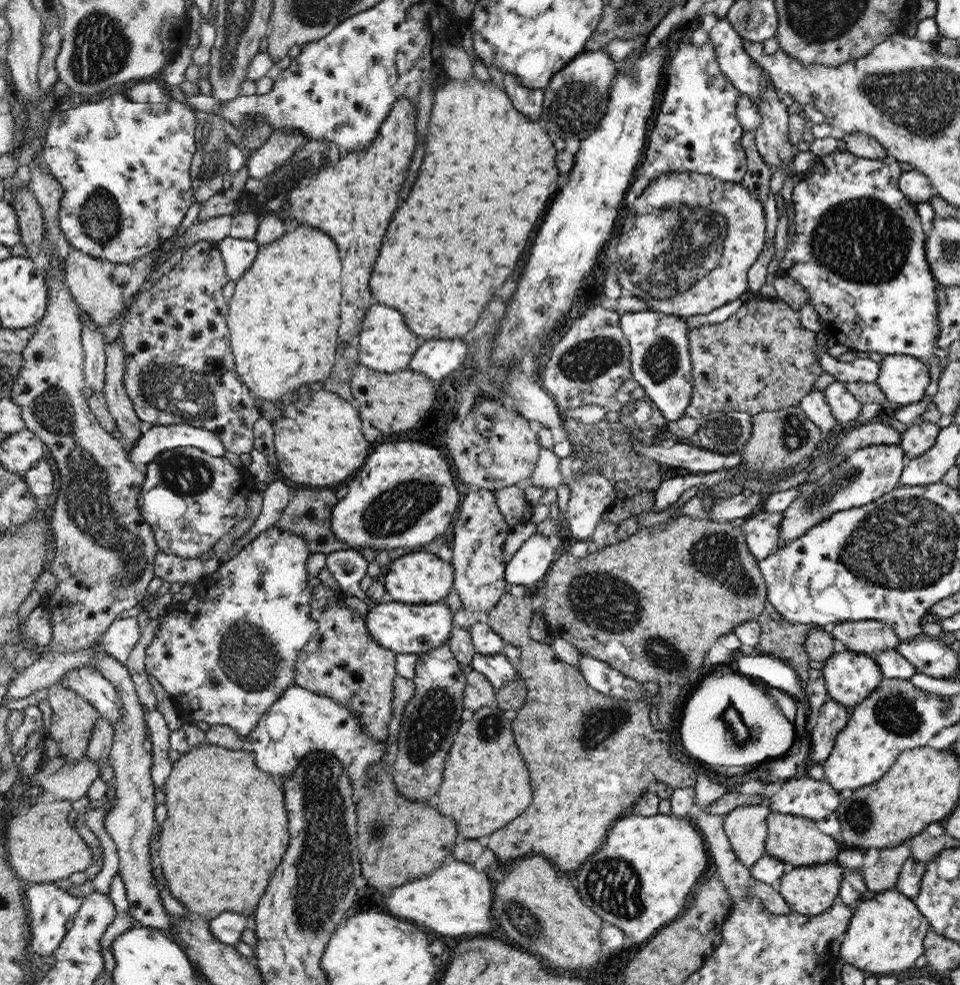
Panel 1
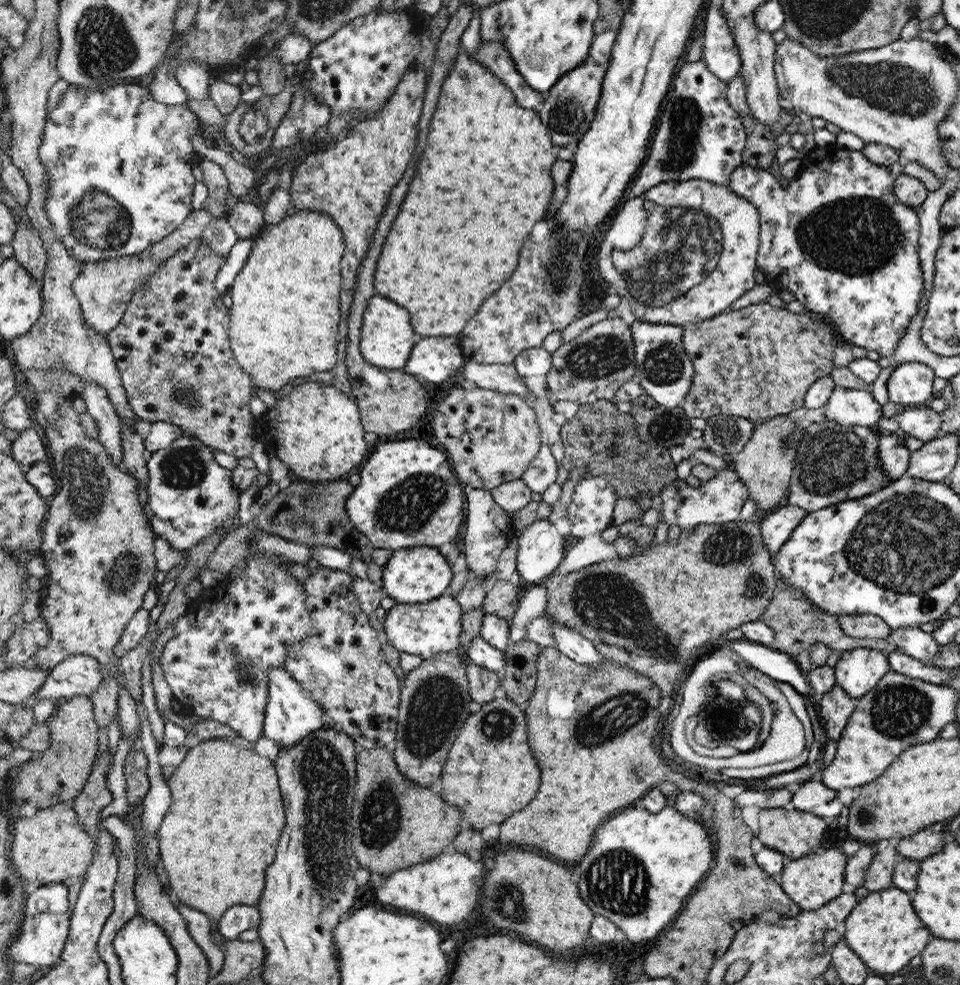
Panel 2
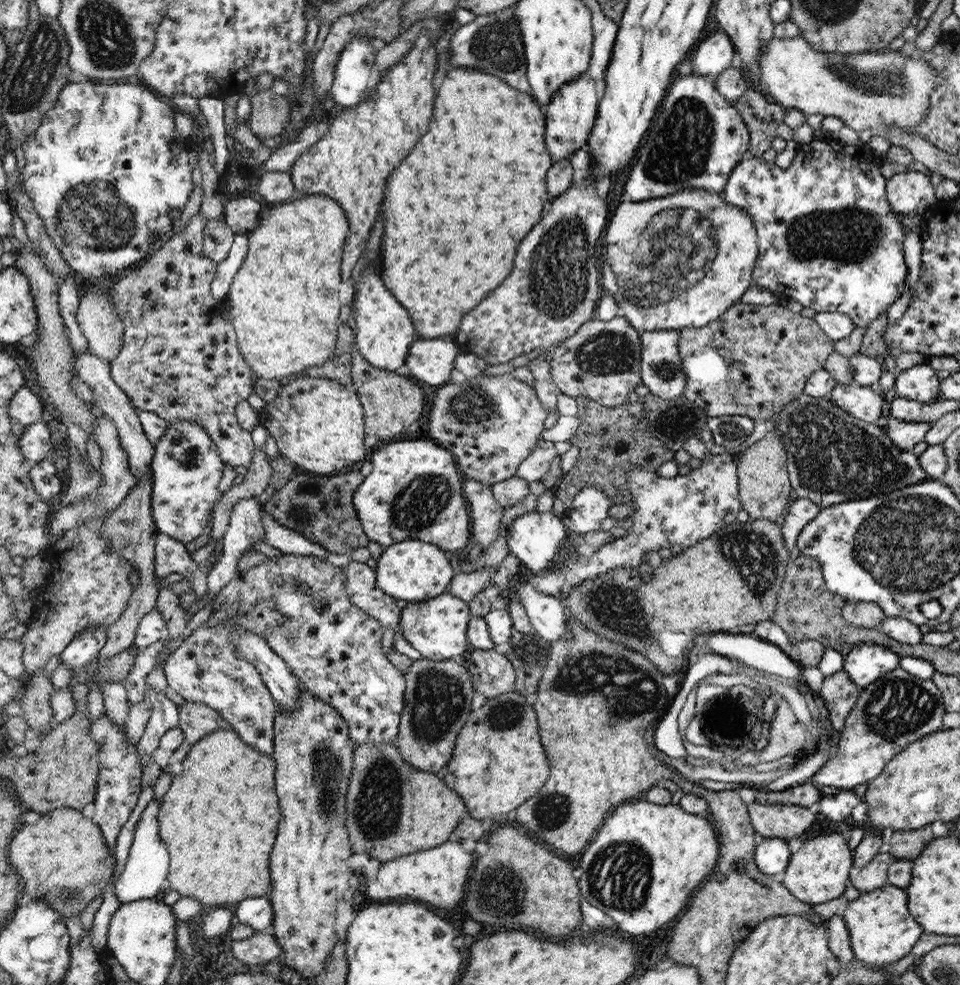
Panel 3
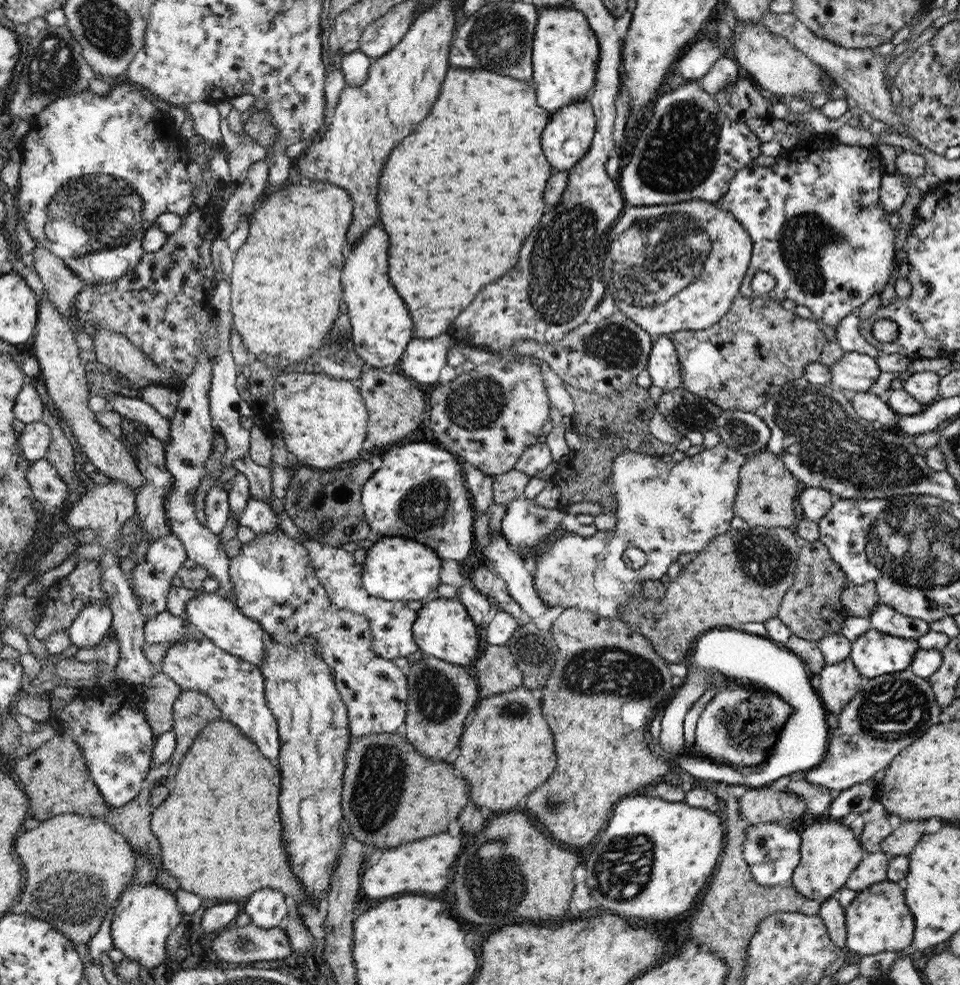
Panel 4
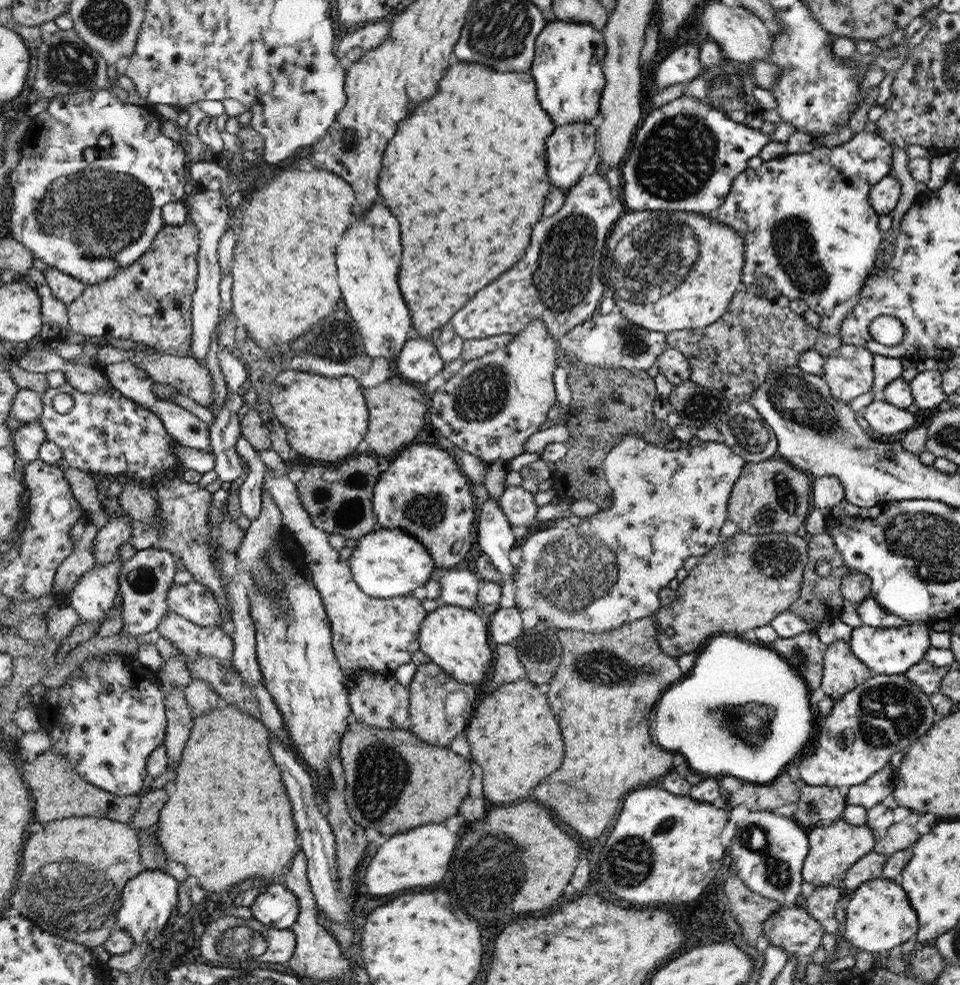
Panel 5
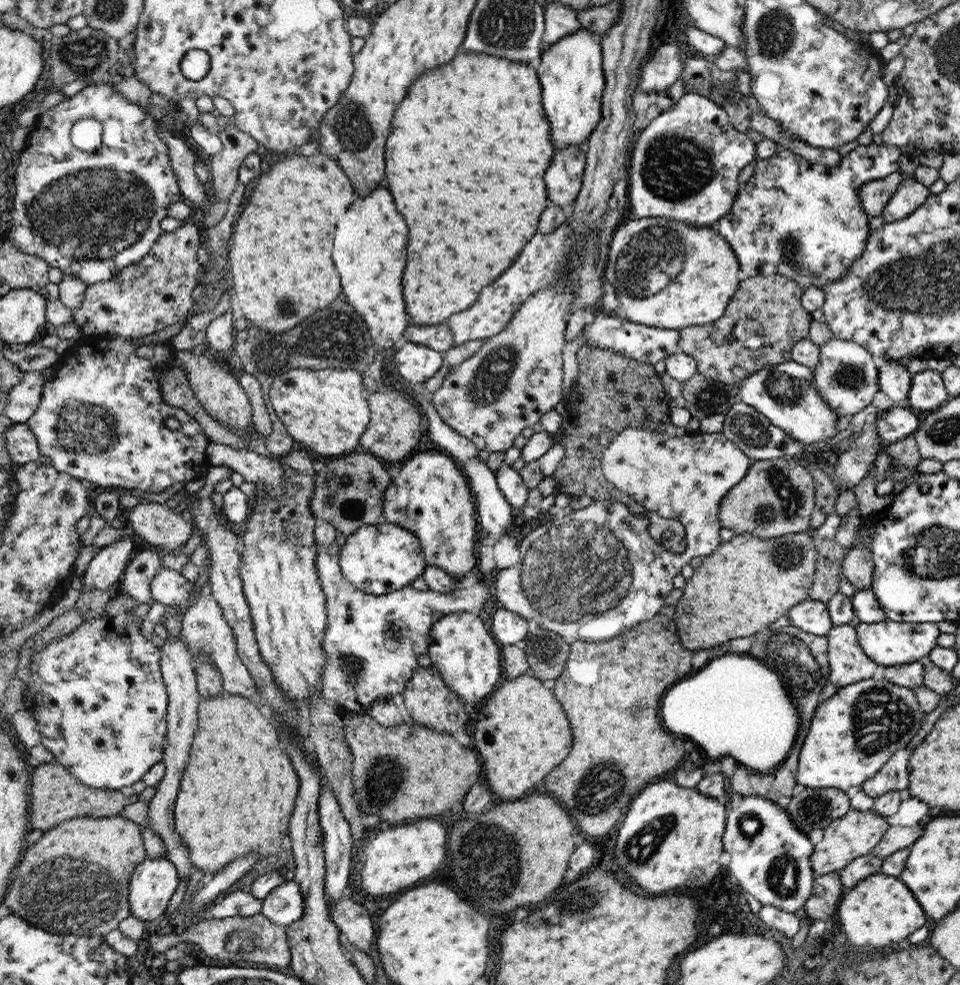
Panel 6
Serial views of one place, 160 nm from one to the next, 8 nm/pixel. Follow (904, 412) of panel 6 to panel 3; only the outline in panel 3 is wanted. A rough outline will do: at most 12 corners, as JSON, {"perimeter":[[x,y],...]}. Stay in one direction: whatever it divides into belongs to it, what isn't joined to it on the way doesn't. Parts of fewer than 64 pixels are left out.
{"perimeter":[[837,384],[829,398],[860,421],[876,422],[883,398],[872,387]]}

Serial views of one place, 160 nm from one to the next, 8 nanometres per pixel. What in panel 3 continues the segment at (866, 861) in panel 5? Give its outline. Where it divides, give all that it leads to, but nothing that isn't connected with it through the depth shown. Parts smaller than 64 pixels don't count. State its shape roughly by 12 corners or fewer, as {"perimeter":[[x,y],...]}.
{"perimeter":[[878,853],[856,871],[851,884],[868,893],[889,884],[896,859]]}

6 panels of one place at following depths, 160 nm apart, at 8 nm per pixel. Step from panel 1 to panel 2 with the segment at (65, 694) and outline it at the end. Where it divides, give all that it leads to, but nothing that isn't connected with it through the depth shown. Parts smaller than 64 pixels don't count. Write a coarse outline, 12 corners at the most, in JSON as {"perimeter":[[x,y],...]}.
{"perimeter":[[92,697],[58,704],[52,746],[16,772],[15,803],[78,798],[100,748]]}

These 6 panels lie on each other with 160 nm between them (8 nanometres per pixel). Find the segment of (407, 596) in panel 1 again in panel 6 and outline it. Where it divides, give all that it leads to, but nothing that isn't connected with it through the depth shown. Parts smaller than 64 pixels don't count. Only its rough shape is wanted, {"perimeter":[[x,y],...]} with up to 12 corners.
{"perimeter":[[391,523],[341,546],[345,578],[386,595],[425,572],[421,541]]}

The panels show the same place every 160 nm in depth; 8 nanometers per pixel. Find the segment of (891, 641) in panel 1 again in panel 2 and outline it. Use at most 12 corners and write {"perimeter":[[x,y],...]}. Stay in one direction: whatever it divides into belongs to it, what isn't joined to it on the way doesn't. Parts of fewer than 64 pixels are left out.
{"perimeter":[[876,614],[838,616],[854,638],[889,638],[892,628]]}

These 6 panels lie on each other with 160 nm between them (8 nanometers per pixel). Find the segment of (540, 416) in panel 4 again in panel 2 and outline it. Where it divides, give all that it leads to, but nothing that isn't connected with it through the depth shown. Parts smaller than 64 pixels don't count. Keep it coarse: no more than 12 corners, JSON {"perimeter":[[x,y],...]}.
{"perimeter":[[454,388],[436,444],[471,489],[521,479],[540,428],[514,394]]}

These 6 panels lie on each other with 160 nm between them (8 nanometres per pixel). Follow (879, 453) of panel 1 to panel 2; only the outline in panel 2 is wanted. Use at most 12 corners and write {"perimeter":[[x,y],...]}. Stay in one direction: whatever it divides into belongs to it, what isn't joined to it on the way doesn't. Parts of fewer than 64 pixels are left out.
{"perimeter":[[900,432],[882,434],[882,468],[894,483],[907,475],[912,453]]}

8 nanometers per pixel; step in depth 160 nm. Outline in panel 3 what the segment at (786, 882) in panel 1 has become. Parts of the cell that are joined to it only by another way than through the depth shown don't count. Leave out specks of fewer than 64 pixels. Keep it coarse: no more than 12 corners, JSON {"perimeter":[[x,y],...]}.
{"perimeter":[[840,833],[794,846],[783,883],[821,905],[843,896],[852,852]]}

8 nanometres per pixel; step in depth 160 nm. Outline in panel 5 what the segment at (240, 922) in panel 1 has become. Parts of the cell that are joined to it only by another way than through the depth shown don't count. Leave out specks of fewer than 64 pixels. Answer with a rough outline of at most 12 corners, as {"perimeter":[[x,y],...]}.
{"perimeter":[[282,881],[263,885],[252,903],[258,922],[289,929],[297,922],[297,895]]}

